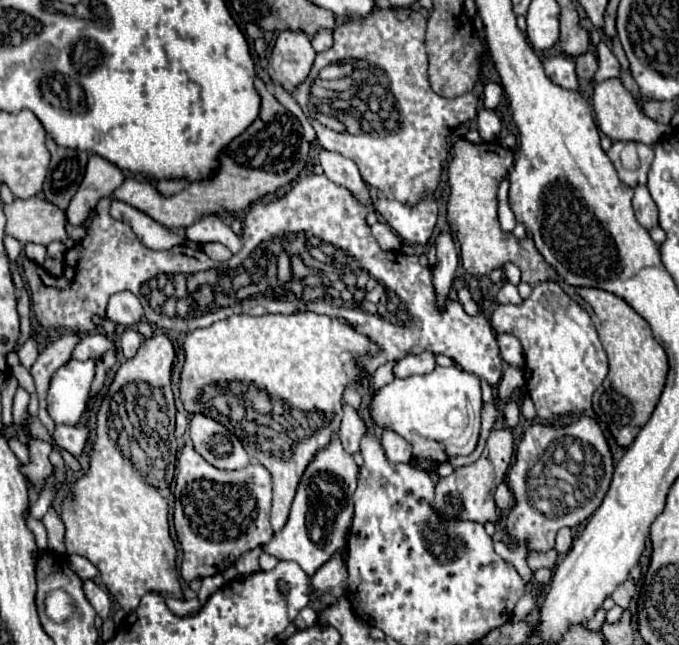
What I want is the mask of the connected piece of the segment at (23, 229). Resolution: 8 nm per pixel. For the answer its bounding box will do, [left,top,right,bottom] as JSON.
[3,195,75,247]

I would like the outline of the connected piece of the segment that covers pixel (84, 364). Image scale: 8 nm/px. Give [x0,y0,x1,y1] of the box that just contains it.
[47,361,95,425]

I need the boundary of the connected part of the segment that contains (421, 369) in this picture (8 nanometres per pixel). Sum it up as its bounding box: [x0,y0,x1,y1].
[393,351,435,377]

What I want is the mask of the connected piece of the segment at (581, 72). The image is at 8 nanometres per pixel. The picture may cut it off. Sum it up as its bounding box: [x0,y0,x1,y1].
[575,51,597,81]

